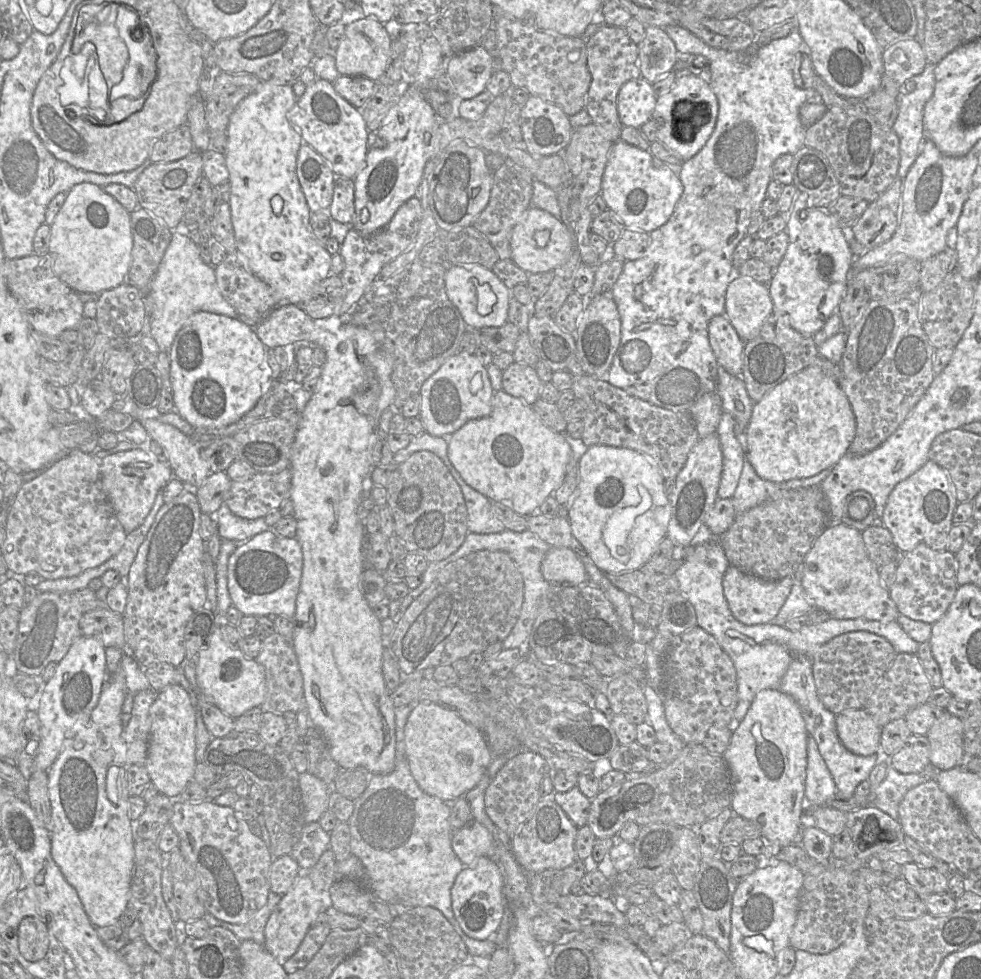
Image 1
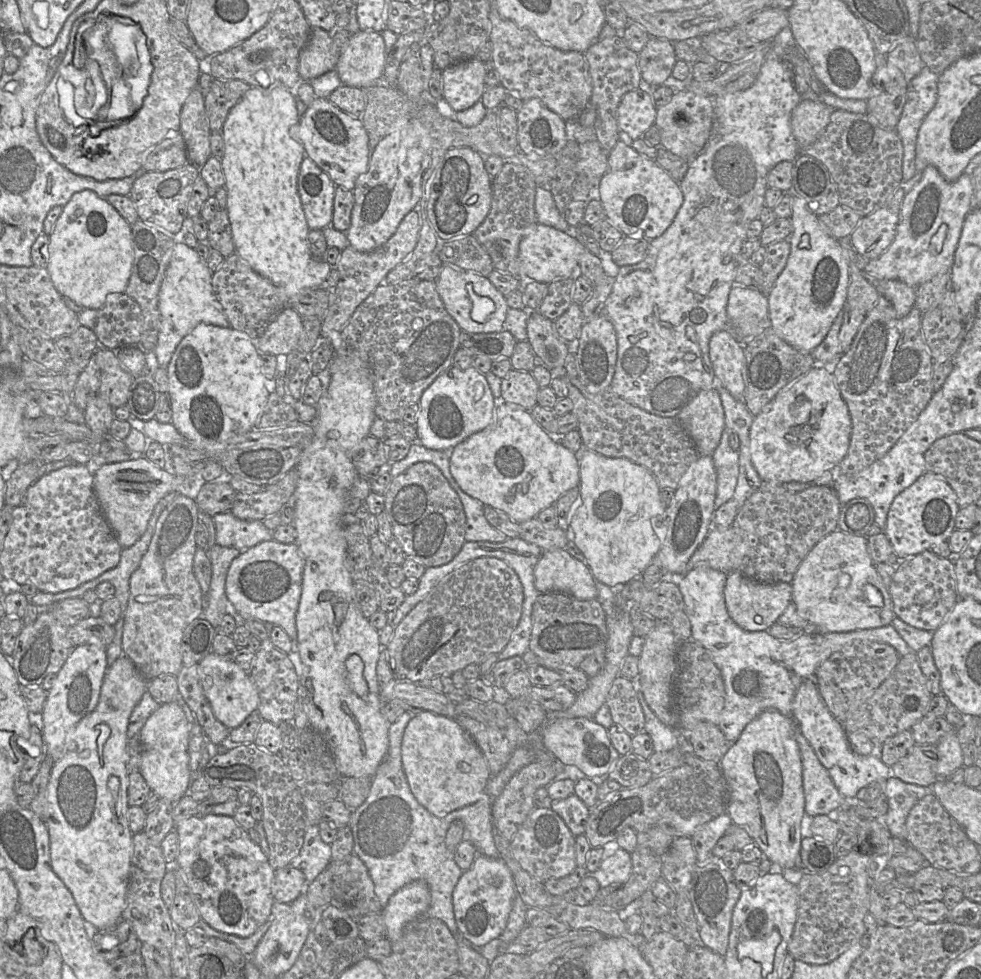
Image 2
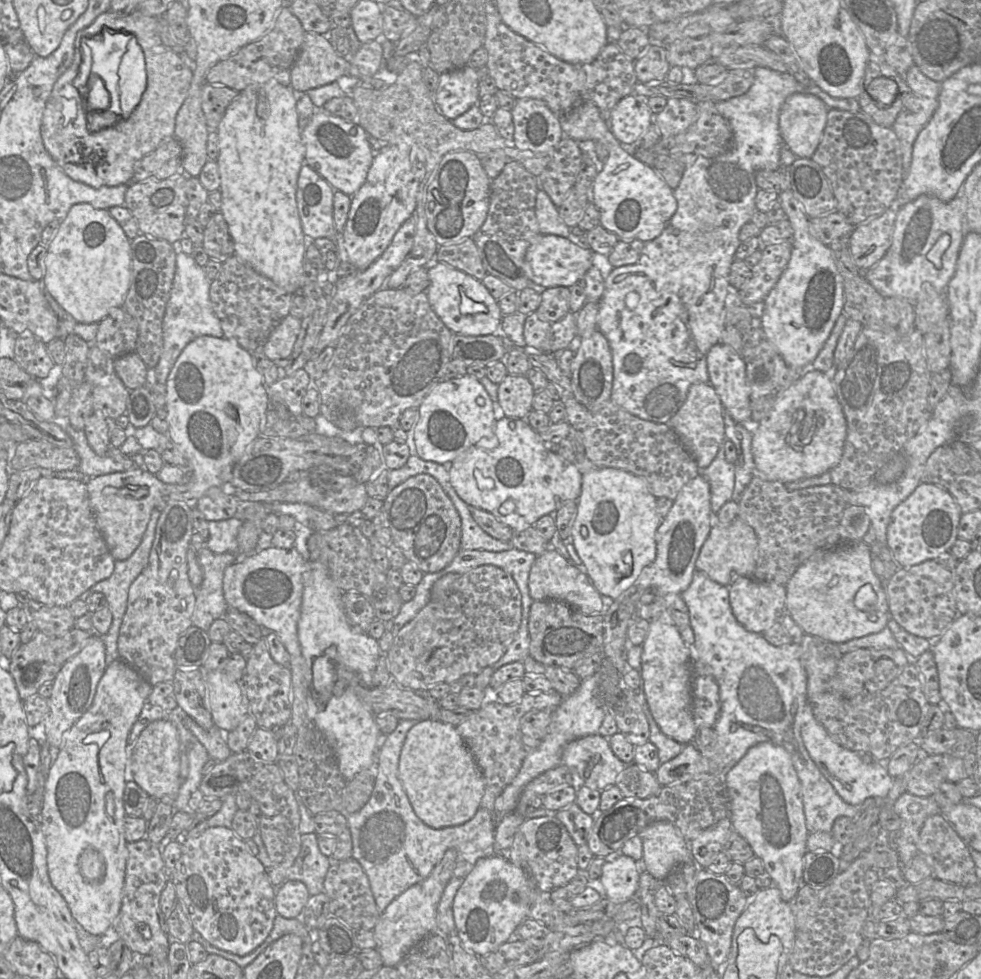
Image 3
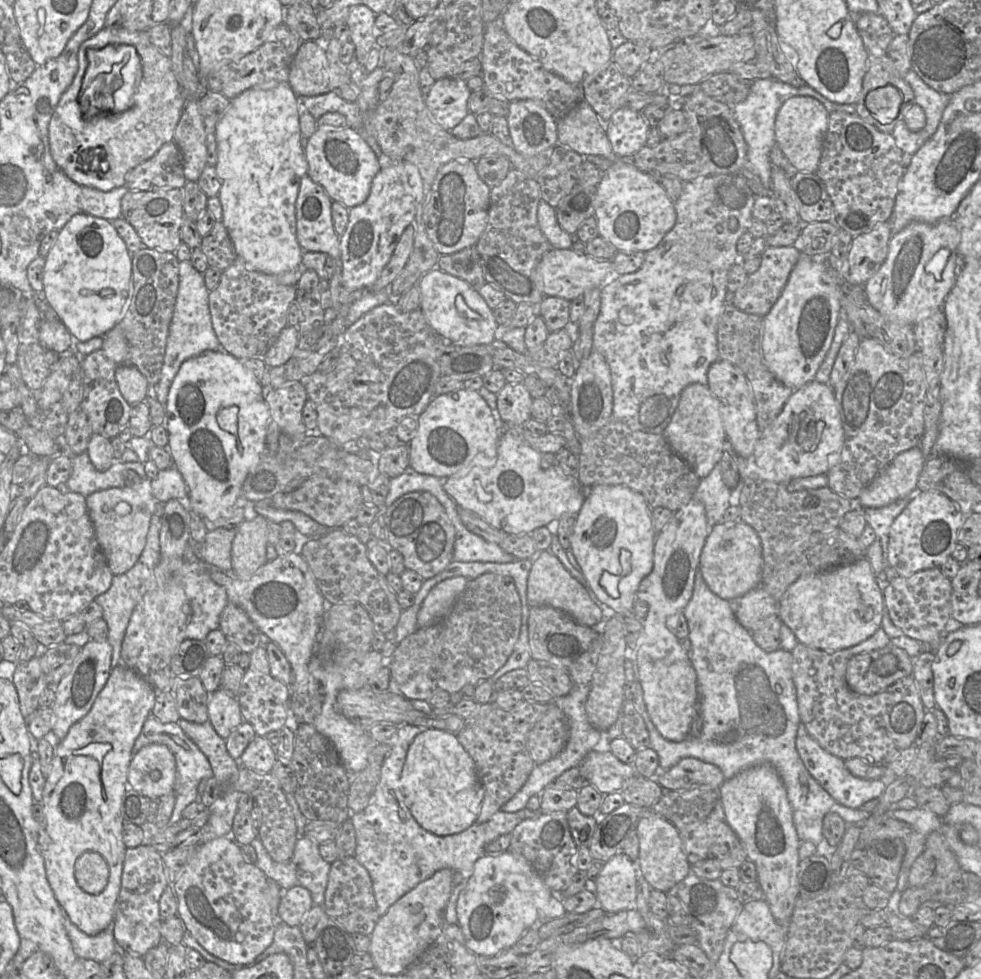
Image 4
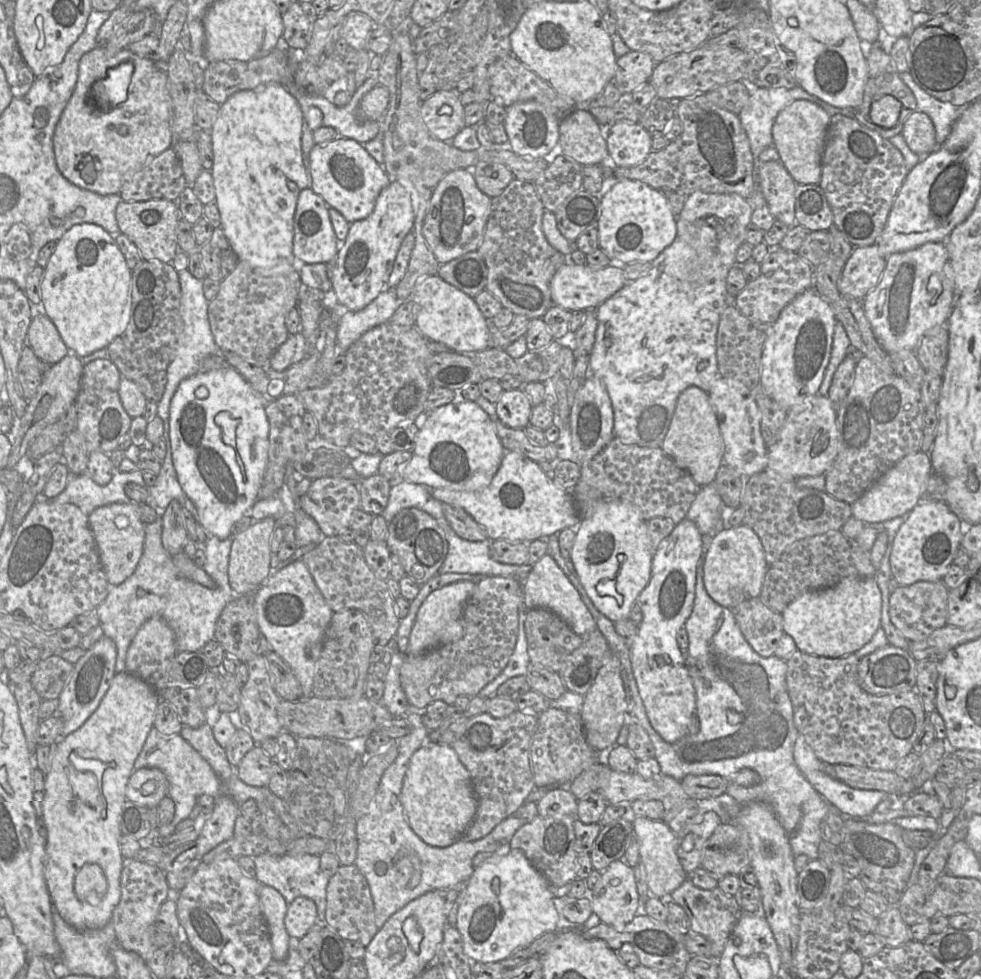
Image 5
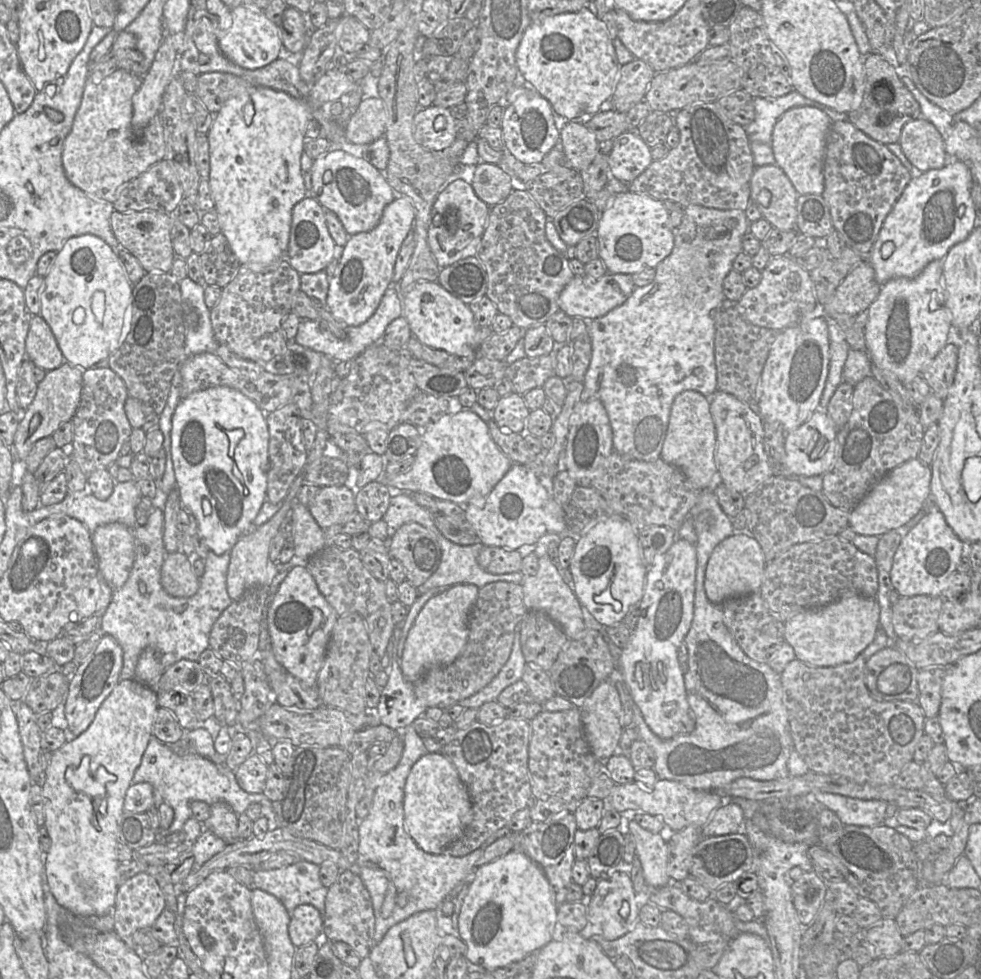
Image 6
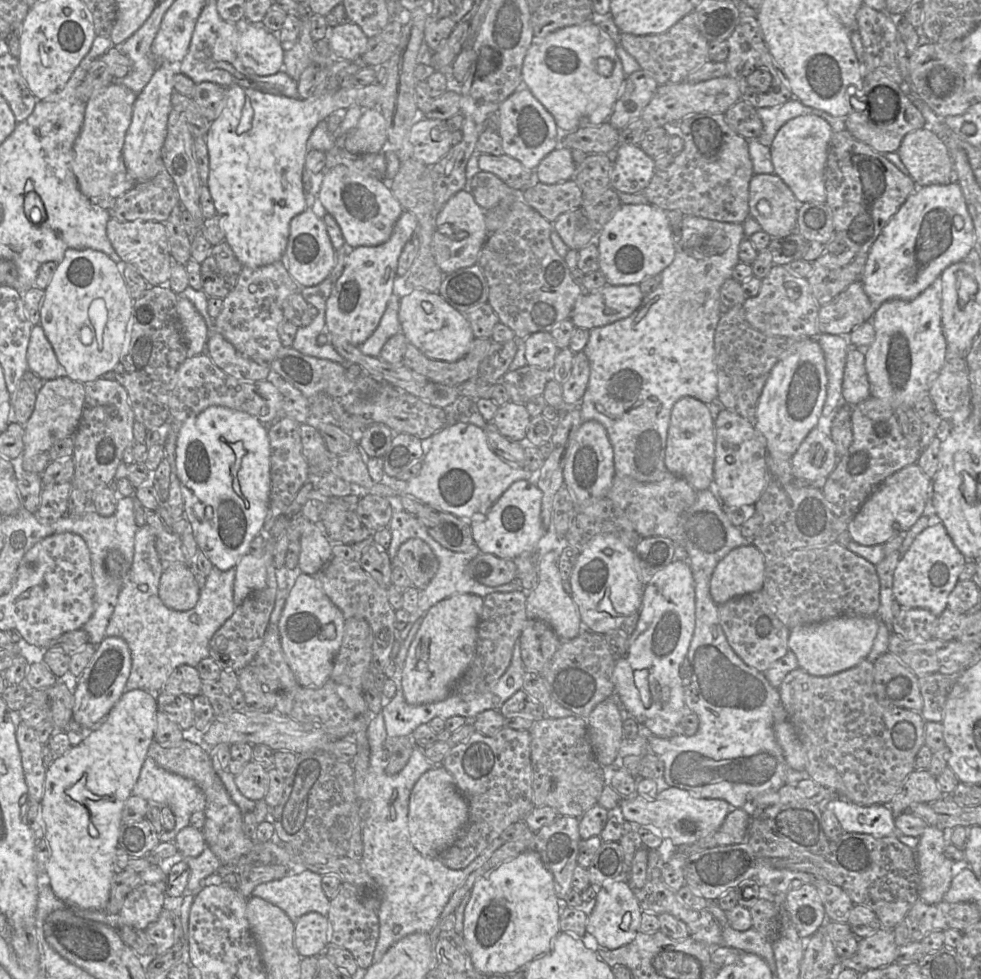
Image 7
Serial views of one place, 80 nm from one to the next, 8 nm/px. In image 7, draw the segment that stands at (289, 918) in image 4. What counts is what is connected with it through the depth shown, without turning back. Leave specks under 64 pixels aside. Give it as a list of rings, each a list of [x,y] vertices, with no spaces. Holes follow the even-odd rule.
[[[310,912],[301,916],[294,924],[294,928],[294,945],[301,957],[325,954],[329,945],[327,917]]]

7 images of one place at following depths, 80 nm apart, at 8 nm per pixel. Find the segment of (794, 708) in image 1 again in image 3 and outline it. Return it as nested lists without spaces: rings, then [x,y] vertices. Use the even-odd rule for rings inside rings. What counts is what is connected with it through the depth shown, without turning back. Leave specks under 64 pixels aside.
[[[759,743],[751,747],[728,771],[724,781],[730,798],[730,821],[733,830],[749,843],[755,857],[763,861],[766,876],[780,890],[782,900],[792,903],[802,885],[809,832],[806,827],[801,785],[790,753],[784,747],[773,743]]]

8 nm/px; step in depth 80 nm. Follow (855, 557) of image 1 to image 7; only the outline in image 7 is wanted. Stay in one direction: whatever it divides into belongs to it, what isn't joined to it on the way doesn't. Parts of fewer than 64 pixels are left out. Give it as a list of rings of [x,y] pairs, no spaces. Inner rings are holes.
[[[840,616],[791,629],[788,646],[789,650],[795,654],[799,668],[813,676],[830,676],[850,669],[866,659],[878,627],[877,616]]]

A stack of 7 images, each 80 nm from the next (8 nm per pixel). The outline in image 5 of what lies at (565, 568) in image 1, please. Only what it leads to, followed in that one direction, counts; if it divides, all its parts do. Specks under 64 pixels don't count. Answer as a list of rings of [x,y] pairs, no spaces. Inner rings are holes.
[[[547,553],[531,568],[524,584],[524,604],[527,608],[546,608],[557,614],[578,635],[589,634],[596,629],[596,621],[579,592],[567,578],[555,560]]]

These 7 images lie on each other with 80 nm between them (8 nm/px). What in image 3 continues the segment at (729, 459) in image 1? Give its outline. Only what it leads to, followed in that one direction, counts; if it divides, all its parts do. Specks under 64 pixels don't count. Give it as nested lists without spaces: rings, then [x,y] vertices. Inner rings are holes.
[[[721,448],[711,464],[701,471],[710,485],[711,510],[715,516],[720,508],[732,499],[735,480],[735,464],[725,458]]]

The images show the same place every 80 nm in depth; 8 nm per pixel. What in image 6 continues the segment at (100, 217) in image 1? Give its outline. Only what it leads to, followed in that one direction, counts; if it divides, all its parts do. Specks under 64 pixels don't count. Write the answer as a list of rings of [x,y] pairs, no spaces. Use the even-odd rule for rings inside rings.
[[[84,234],[81,236],[76,236],[69,238],[61,251],[56,255],[56,259],[47,274],[45,279],[45,289],[41,296],[41,312],[40,315],[47,322],[51,328],[58,346],[63,353],[65,361],[75,365],[83,370],[96,366],[101,360],[109,358],[120,346],[120,337],[122,333],[124,315],[127,306],[132,303],[132,288],[133,286],[128,281],[126,277],[125,270],[121,264],[119,257],[113,252],[113,250],[108,246],[102,239],[92,234]]]

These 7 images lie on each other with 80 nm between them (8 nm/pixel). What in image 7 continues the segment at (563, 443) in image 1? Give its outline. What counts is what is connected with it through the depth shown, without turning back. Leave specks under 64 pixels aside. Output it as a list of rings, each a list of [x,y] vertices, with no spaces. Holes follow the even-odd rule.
[[[528,480],[515,481],[489,509],[483,520],[471,520],[474,542],[480,552],[512,559],[534,551],[539,539],[547,532],[541,519],[542,491]]]

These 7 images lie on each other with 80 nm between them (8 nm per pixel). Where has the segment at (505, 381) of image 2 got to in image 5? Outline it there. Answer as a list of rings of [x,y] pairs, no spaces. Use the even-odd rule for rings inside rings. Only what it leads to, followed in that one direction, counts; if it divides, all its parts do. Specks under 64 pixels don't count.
[[[523,388],[503,391],[496,403],[496,412],[500,421],[510,428],[525,429],[530,425],[532,408]]]

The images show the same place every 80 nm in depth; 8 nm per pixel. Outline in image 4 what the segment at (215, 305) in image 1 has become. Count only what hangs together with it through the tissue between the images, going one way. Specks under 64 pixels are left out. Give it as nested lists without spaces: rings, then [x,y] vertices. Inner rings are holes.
[[[191,260],[179,262],[179,287],[169,327],[166,352],[161,370],[161,377],[156,385],[157,398],[165,407],[165,420],[162,425],[168,432],[166,406],[169,390],[181,365],[188,359],[203,354],[207,351],[219,351],[221,346],[212,326],[209,310],[209,291],[205,285],[204,274],[197,271]]]

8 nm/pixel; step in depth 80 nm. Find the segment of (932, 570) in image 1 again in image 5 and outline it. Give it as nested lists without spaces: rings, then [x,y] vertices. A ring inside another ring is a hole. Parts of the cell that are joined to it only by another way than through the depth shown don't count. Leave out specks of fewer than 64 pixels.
[[[942,580],[898,586],[889,596],[889,616],[892,624],[910,642],[927,638],[936,629],[947,625],[949,591]]]

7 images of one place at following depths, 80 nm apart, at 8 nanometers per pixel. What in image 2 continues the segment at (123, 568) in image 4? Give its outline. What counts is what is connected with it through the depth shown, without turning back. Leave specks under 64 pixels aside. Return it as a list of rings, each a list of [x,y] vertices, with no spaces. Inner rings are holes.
[[[145,457],[122,462],[104,464],[94,469],[94,490],[101,510],[112,528],[121,547],[132,546],[145,532],[156,504],[169,492],[185,494],[196,501],[199,488],[205,483],[199,471],[191,477],[180,477],[159,468]]]

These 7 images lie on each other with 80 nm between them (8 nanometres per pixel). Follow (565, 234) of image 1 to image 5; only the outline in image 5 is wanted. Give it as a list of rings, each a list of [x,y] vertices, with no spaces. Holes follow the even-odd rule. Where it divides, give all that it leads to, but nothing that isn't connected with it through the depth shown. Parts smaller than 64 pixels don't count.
[[[570,254],[567,255],[567,261],[557,269],[550,282],[551,298],[554,305],[571,312],[597,309],[627,283],[624,270],[621,267],[609,264],[602,269],[592,269],[587,264],[575,264]]]

